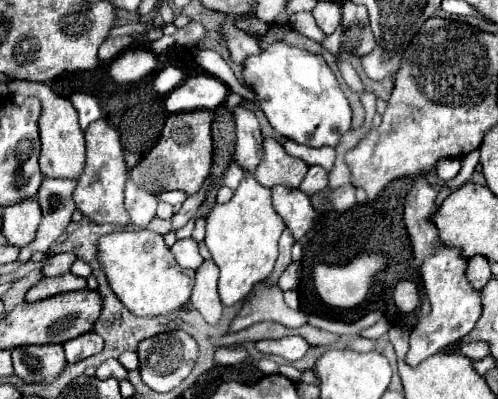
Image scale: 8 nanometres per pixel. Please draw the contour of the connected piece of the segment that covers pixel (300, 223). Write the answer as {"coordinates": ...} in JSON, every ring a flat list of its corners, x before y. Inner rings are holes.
{"coordinates":[[276,186,272,188,272,202,296,242,314,226,318,212,312,208,312,202,304,192]]}

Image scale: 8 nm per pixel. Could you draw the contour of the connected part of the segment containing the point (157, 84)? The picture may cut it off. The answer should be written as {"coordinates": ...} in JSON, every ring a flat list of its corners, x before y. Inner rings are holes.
{"coordinates":[[172,65,159,72,154,79,154,89,160,96,167,95,178,87,187,77,187,73]]}

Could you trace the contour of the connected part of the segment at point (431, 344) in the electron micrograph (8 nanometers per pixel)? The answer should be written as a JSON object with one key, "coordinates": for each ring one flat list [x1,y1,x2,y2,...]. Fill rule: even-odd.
{"coordinates":[[438,244,436,254,428,256,422,264,422,286,430,300,430,314,424,316,410,334,410,350,406,354,406,364,418,366,428,356,444,350,446,346,462,340,480,318,480,294,470,286,466,278,466,260,454,248]]}

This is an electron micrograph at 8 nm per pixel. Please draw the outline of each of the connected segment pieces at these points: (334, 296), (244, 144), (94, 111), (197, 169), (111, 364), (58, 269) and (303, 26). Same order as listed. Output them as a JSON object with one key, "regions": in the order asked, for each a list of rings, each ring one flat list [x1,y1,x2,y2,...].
{"regions":[[[360,254,346,266,318,264,314,268,314,284,328,306,354,308,366,298,372,278,384,266,386,258,382,254]],[[238,104,234,106,234,122,236,122,236,162,254,172,258,162,262,160,262,134,258,120,252,110]],[[74,94,74,96,70,96,70,100,72,100,74,108,80,114,80,128,82,130,86,130,90,122,100,118,100,106,98,106,94,96,90,96,90,94]],[[210,110,172,114,166,120,166,134,162,132,162,144,150,152,150,162,136,164,130,170,130,180,152,194,160,194,166,190,180,190,186,192,188,196,196,194,204,184,204,180,210,176,210,168,212,168,210,124,212,124]],[[106,360,98,366,98,372,96,372,98,378,118,378,118,380,128,380,128,370,122,368,122,364,118,360]],[[64,252,64,254,54,254,48,256,42,264,42,274,44,276,60,276,66,274,70,270,70,266,74,264,76,256,72,256,72,252]],[[298,12,298,14,294,14,290,18,290,28,296,30,298,34,302,34,302,36,314,40,314,42,322,42,326,38,324,32,316,26,314,16,310,12]]]}

